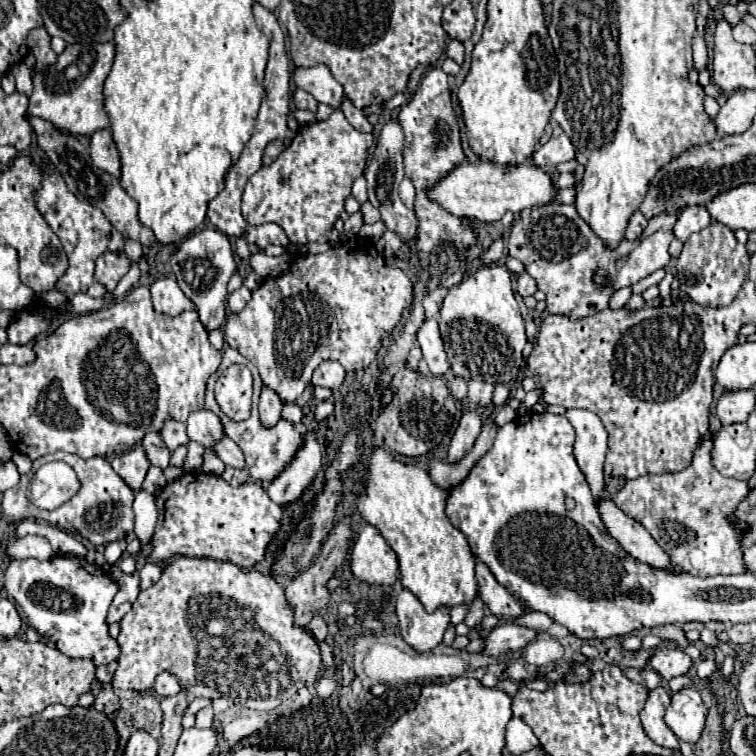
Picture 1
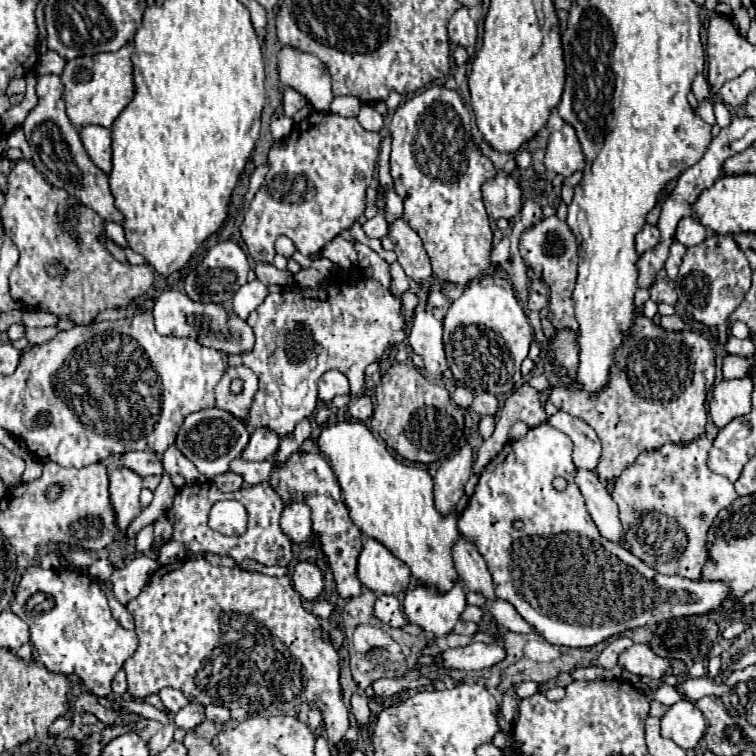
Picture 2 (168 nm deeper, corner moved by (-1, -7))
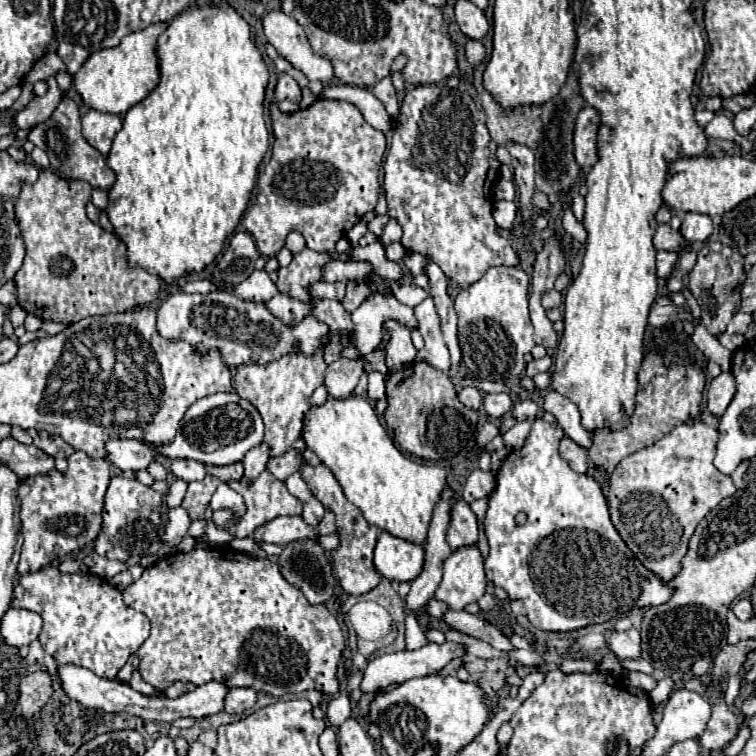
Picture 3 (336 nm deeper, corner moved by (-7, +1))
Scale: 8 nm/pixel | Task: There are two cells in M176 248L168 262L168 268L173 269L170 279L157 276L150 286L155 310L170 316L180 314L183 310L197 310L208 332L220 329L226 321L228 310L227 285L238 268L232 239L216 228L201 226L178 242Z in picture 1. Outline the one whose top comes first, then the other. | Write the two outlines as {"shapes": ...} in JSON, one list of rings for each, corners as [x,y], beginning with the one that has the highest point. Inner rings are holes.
{"shapes":[[[[201,226],[178,242],[176,248],[168,262],[168,268],[173,269],[171,275],[176,278],[183,294],[194,303],[203,327],[208,332],[220,329],[228,310],[227,285],[238,268],[232,239],[216,228]]],[[[173,276],[167,277],[155,277],[156,281],[150,286],[150,295],[152,298],[153,306],[155,310],[162,314],[174,316],[180,314],[183,310],[196,310],[194,303],[183,294],[176,278]]]]}

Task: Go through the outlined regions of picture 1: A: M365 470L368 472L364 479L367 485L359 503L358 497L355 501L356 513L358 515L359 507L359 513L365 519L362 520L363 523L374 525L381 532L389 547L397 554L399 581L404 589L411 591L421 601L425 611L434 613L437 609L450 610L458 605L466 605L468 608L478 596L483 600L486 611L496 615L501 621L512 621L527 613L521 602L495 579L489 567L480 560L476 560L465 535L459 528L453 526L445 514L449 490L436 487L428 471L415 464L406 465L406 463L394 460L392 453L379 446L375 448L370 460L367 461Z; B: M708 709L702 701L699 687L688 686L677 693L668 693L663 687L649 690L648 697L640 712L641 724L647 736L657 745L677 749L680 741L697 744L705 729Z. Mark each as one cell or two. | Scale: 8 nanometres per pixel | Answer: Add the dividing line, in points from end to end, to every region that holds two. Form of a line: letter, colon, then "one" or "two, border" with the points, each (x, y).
A: two, border (476, 560), (474, 574), (478, 582), (478, 596)
B: two, border (670, 693), (670, 702), (663, 718), (670, 730), (680, 740)

